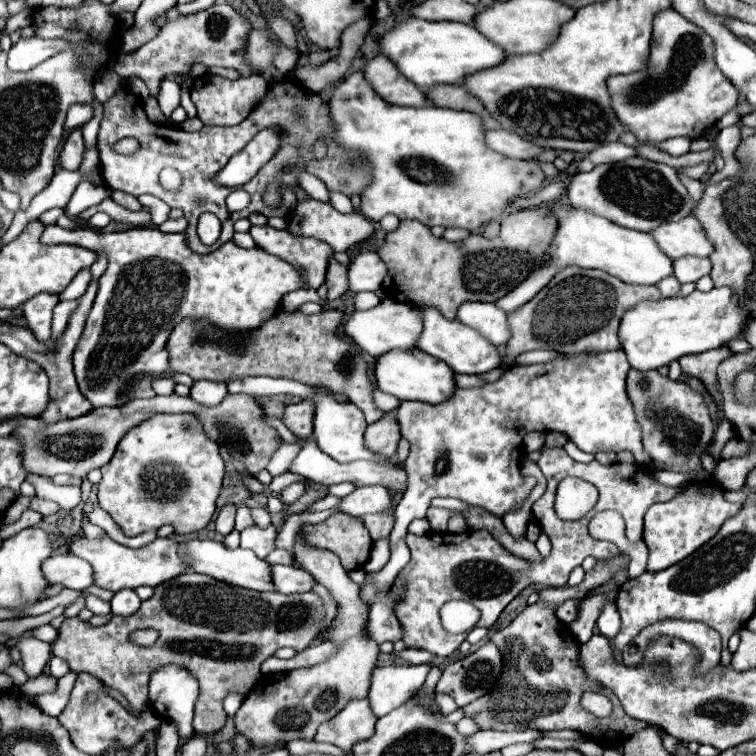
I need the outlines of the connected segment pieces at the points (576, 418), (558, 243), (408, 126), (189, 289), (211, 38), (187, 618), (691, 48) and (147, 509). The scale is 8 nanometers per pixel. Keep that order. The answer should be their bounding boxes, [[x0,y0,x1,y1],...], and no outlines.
[[360,350,650,604],[496,202,672,312],[330,72,544,232],[42,226,306,406],[110,4,254,98],[52,572,324,734],[608,10,738,142],[98,414,224,536]]

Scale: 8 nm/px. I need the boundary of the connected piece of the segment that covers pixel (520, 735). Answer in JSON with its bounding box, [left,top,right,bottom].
[468,730,542,754]

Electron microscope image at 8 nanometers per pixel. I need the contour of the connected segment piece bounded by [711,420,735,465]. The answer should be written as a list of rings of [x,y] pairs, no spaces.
[[[724,420],[718,424],[715,441],[713,443],[713,450],[711,453],[711,456],[715,461],[716,465],[720,460],[719,454],[721,453],[723,447],[729,440],[731,440],[734,437],[735,437],[735,431],[733,429],[732,424],[728,420]]]

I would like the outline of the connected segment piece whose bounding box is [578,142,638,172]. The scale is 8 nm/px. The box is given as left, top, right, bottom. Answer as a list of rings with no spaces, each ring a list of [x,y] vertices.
[[[622,142],[604,144],[604,146],[600,146],[596,152],[586,154],[586,158],[580,162],[578,170],[588,172],[588,170],[592,170],[594,166],[600,166],[600,164],[614,164],[614,162],[626,160],[626,158],[630,158],[630,156],[638,156],[638,152],[636,152],[634,146],[626,146],[626,144],[622,144]]]

